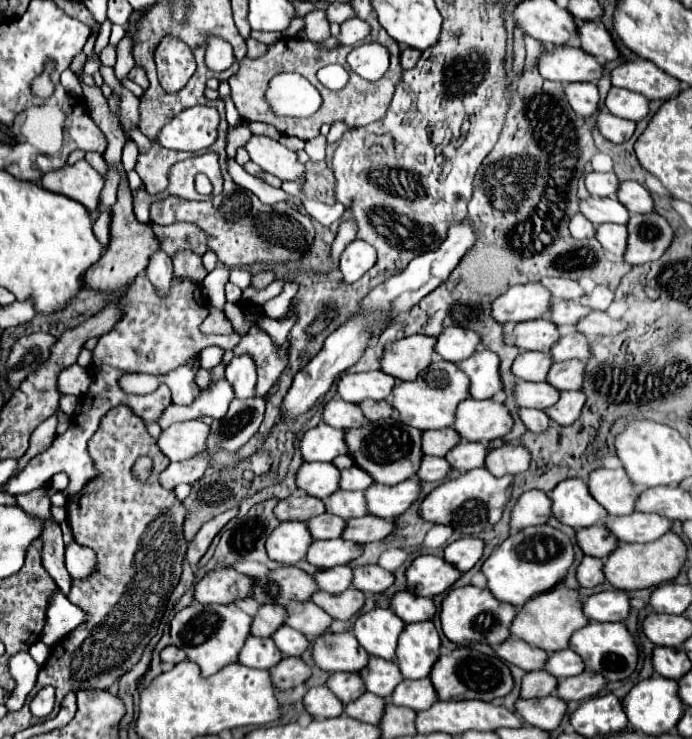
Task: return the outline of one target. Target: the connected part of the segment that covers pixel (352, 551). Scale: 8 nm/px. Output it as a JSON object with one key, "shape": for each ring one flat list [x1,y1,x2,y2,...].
{"shape":[[313,540,307,550,307,562,317,568,333,568,347,564,361,554,361,546,347,540]]}

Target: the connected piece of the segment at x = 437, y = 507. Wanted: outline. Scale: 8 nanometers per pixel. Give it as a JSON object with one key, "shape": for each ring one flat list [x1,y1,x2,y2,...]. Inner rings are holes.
{"shape":[[485,468,469,470,469,472,461,474,459,478,437,486,431,494,427,494,425,500,419,504,421,518,425,518,427,522,433,522,433,524,451,526,457,534,475,536,475,534,483,532,485,528,499,522,503,508,511,498,511,486,513,486,513,476,495,478]]}

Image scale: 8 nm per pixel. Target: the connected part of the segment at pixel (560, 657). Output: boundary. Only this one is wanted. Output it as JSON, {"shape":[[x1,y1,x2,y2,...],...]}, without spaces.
{"shape":[[559,650,559,652,553,652,549,654,549,662,545,662,543,666,547,672,551,672,557,680,565,678,565,676,575,676,575,674,581,674,583,672,583,662,581,658,573,652,573,650]]}

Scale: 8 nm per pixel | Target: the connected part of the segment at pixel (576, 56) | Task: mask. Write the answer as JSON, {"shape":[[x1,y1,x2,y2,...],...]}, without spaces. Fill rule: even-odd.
{"shape":[[551,46,539,58,539,74,547,80,569,82,597,82,603,66,581,48]]}

